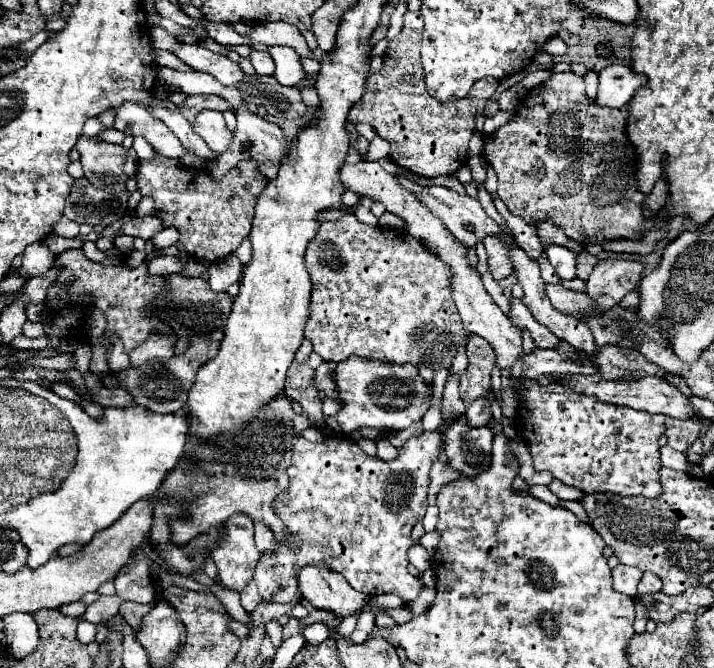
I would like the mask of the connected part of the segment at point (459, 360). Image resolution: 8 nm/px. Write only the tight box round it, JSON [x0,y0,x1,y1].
[450,347,468,377]

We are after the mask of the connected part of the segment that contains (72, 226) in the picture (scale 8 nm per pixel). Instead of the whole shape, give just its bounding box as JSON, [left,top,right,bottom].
[54,217,80,237]

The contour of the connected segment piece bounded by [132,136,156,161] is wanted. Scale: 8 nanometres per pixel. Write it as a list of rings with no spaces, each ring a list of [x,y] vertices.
[[[136,136],[136,139],[134,139],[134,145],[132,145],[136,151],[138,151],[138,157],[140,159],[154,159],[156,157],[156,151],[142,139],[140,136]]]

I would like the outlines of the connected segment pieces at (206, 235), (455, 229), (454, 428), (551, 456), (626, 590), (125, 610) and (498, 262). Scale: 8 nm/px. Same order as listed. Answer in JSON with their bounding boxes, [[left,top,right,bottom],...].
[[136,159,266,261],[394,175,500,247],[444,413,494,475],[516,381,666,499],[612,563,642,597],[120,601,152,629],[484,231,514,281]]

